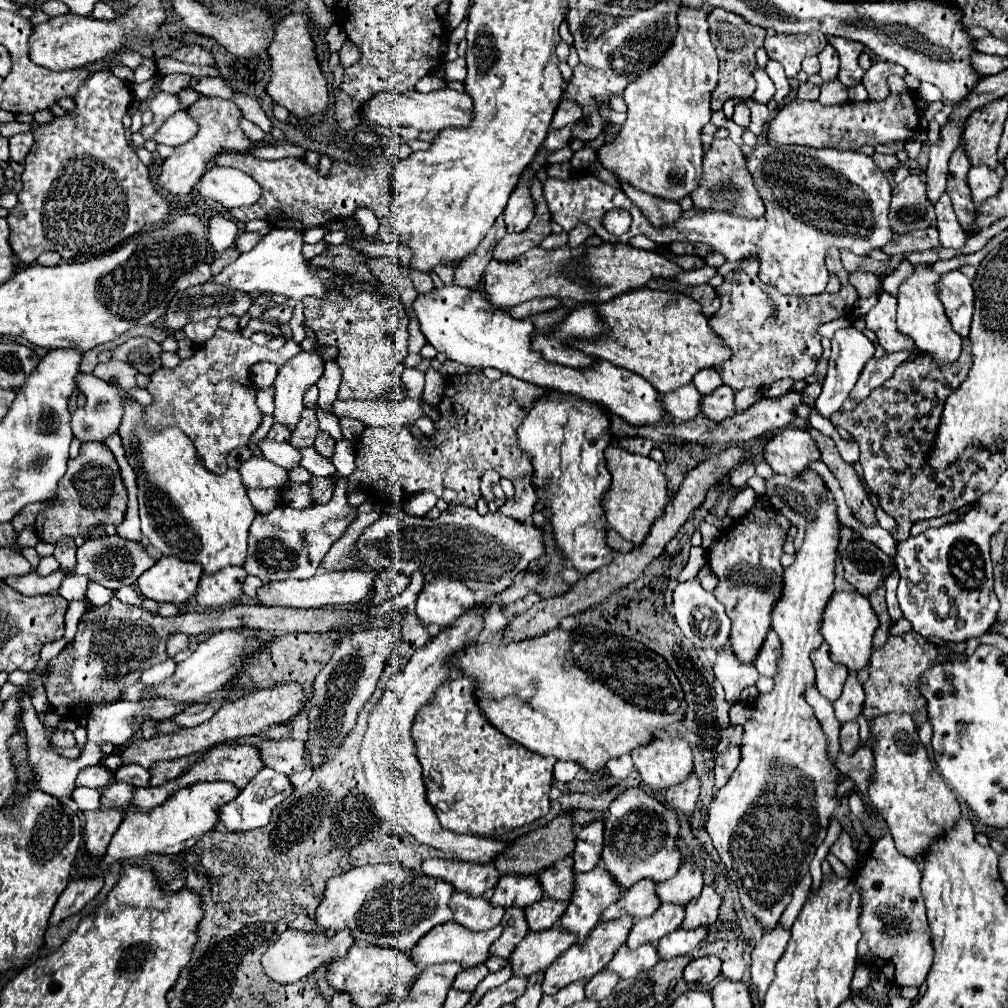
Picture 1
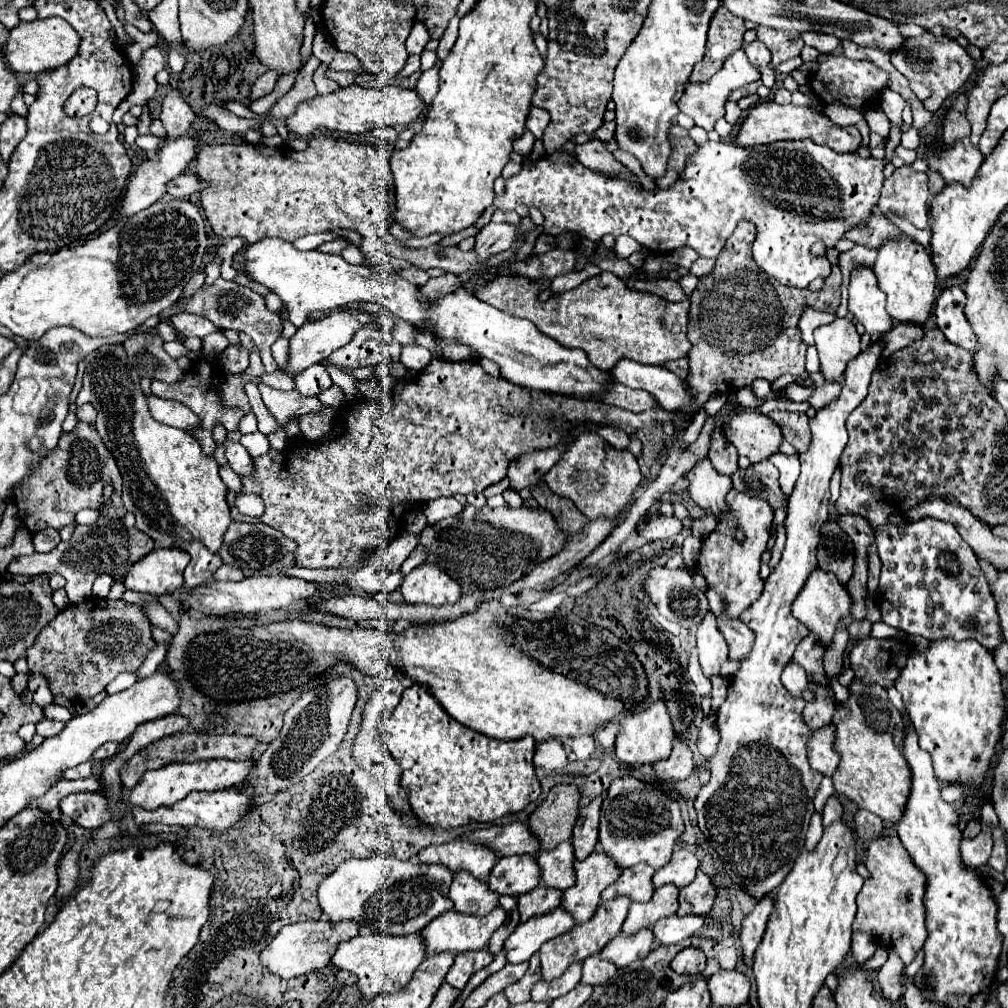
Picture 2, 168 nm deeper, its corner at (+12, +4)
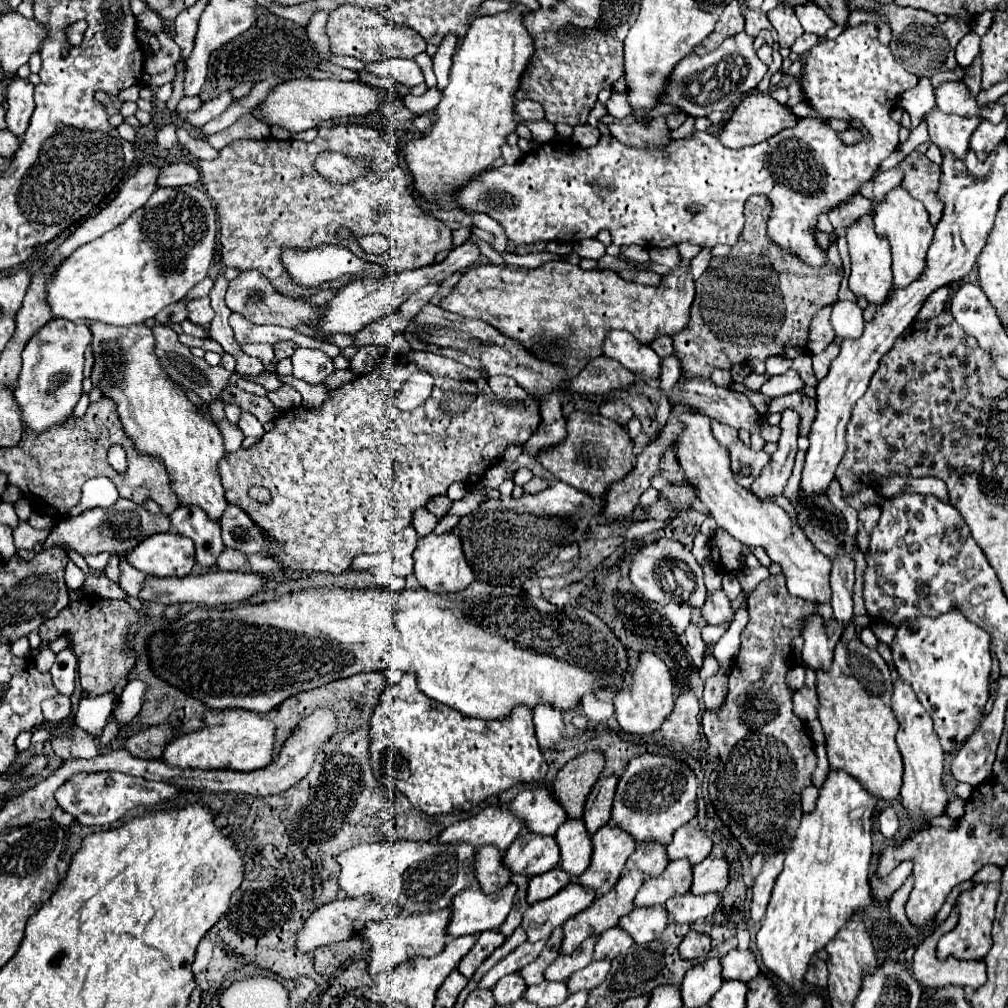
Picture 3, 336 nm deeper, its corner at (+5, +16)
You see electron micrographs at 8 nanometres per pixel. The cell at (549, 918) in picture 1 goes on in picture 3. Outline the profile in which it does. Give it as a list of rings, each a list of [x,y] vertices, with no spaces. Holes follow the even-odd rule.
[[[560,868],[548,870],[544,874],[538,874],[534,878],[530,878],[530,886],[528,886],[528,904],[546,900],[550,896],[554,896],[556,892],[560,892],[564,886],[568,886],[572,880],[572,876],[568,872],[562,872]]]

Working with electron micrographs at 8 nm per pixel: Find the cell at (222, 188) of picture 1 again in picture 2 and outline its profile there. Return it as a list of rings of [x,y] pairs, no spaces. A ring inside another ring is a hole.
[[[181,174],[169,182],[167,194],[173,198],[189,198],[197,192],[203,192],[205,188],[207,188],[207,182],[201,180],[199,174]]]

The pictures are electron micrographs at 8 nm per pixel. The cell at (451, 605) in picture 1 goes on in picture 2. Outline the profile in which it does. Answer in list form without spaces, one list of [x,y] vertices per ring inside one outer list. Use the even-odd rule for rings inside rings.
[[[421,564],[405,576],[401,594],[407,604],[443,606],[461,598],[461,586],[451,580],[439,566]]]

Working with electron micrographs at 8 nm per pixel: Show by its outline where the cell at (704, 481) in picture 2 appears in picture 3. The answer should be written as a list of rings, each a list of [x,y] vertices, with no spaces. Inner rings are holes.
[[[682,414],[678,416],[682,422],[682,432],[676,438],[676,456],[686,472],[686,478],[696,486],[700,502],[710,510],[710,516],[718,522],[722,530],[726,530],[732,538],[742,542],[744,546],[756,548],[762,546],[768,558],[782,568],[786,574],[786,588],[792,596],[810,600],[810,602],[826,602],[830,600],[830,570],[832,560],[822,556],[800,530],[798,524],[792,522],[788,512],[770,500],[760,500],[754,492],[738,486],[732,478],[730,458],[726,448],[722,448],[710,432],[710,418],[702,414]]]

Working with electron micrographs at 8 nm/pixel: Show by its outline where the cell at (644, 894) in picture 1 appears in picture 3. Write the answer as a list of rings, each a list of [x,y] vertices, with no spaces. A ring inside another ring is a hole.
[[[652,840],[646,844],[638,844],[634,854],[626,862],[626,868],[628,870],[640,870],[646,876],[660,876],[664,872],[664,868],[668,866],[668,862],[670,860],[666,856],[666,846]]]

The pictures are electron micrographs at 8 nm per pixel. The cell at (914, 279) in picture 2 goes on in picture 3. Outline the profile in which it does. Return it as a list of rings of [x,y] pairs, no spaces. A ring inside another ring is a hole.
[[[902,186],[892,188],[886,198],[874,210],[874,224],[876,232],[886,236],[892,246],[892,272],[894,272],[894,286],[908,286],[914,282],[926,266],[926,252],[934,236],[934,226],[928,222],[926,208],[914,200]]]

